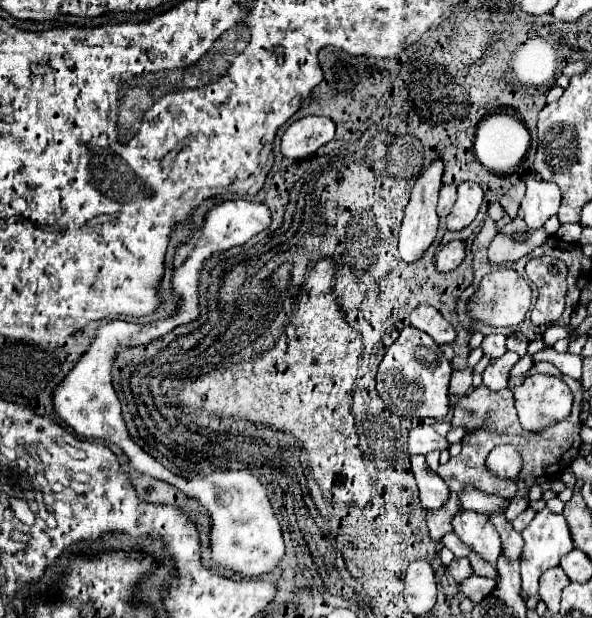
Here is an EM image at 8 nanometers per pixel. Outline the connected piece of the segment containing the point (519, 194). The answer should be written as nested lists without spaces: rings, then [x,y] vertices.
[[[517,182],[517,184],[501,198],[501,204],[503,204],[503,208],[507,210],[507,214],[509,214],[511,218],[517,216],[517,210],[519,210],[519,204],[521,204],[523,196],[525,196],[525,184],[523,184],[523,182]]]

